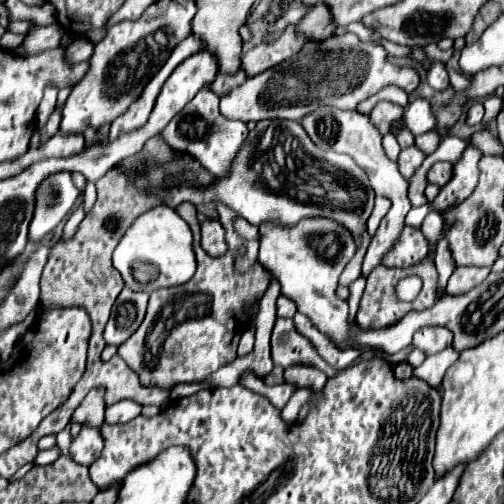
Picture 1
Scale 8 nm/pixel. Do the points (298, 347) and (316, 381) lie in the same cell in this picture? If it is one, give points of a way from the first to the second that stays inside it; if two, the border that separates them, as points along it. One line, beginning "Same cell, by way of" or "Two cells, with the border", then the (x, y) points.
Two cells, with the border (284, 369), (288, 369), (288, 367), (292, 365), (313, 365), (316, 366), (318, 369), (321, 369), (322, 373), (325, 373), (327, 377)

